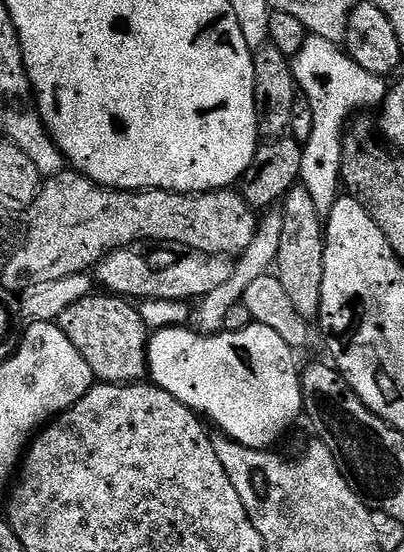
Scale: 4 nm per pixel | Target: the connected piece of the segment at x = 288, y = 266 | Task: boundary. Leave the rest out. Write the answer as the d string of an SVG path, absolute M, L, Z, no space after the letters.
M297 183L284 196L279 205L283 219L283 235L279 239L279 255L275 266L275 276L282 281L288 298L294 303L299 315L313 319L320 314L323 295L323 259L325 258L325 226L319 211L315 211L315 201L304 185Z

